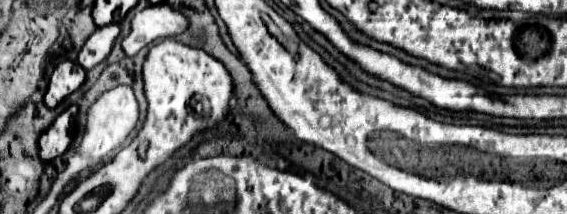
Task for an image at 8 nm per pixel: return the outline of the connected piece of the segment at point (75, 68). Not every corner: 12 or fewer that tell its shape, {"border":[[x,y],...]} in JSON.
{"border":[[77,62],[57,64],[49,76],[45,106],[55,108],[85,82]]}

